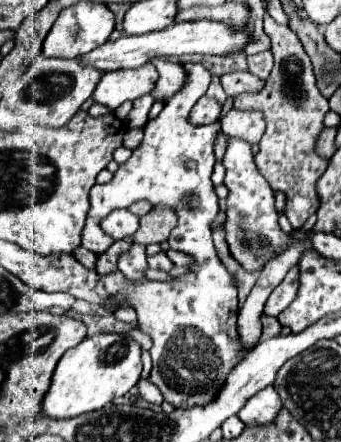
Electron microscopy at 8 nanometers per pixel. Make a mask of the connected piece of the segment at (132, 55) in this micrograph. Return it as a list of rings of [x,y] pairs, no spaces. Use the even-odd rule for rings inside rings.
[[[189,21],[189,23],[173,23],[163,31],[153,31],[151,35],[141,37],[119,37],[117,41],[107,41],[95,51],[77,57],[81,65],[91,65],[101,73],[117,71],[117,69],[137,69],[155,57],[175,57],[185,53],[207,53],[207,55],[227,55],[241,49],[251,35],[245,35],[241,27],[229,27],[219,21]]]

